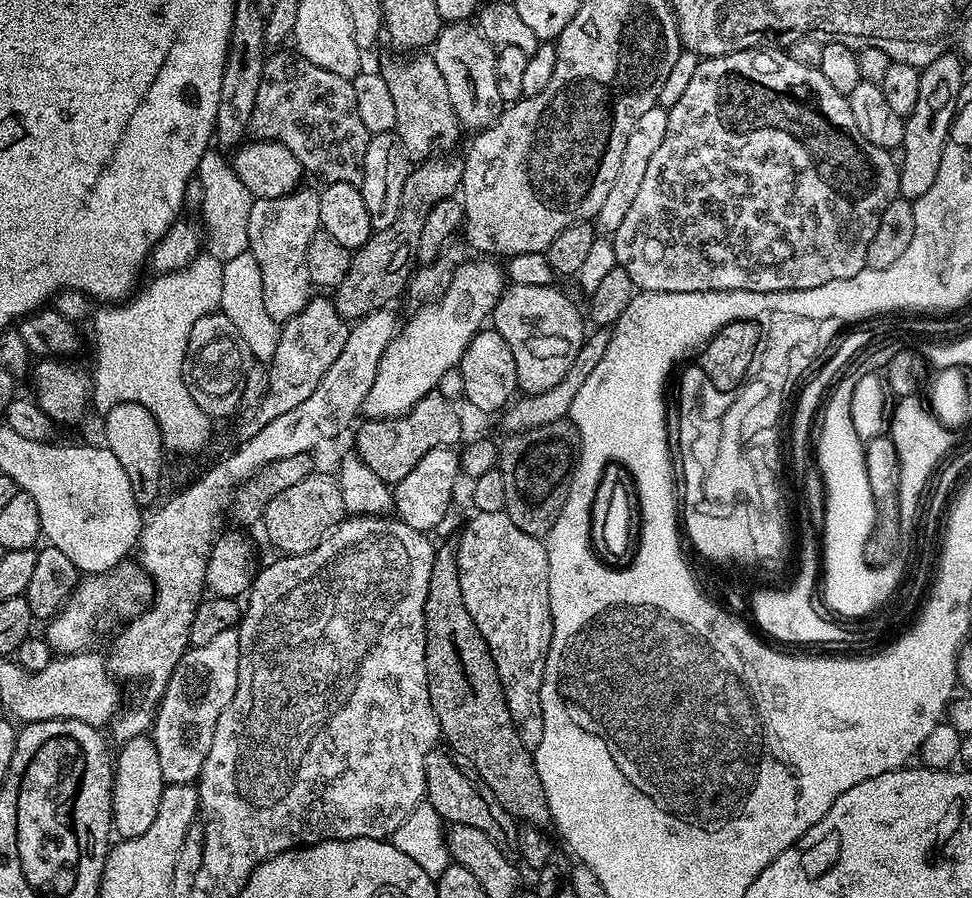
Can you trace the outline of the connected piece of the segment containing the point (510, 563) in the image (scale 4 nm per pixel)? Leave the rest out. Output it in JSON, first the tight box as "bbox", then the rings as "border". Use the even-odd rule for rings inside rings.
{"bbox":[456,511,552,750],"border":[[[507,511],[476,512],[473,517],[473,520],[465,526],[456,551],[463,601],[466,602],[470,617],[477,624],[482,638],[489,646],[517,732],[525,747],[535,750],[538,742],[542,742],[540,691],[546,658],[552,641],[548,549],[541,537],[531,536],[526,529],[518,527],[508,517]]]}

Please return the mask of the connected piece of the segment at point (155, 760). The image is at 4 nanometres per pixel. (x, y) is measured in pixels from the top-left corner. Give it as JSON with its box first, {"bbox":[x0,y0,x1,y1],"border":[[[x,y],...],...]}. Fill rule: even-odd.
{"bbox":[112,734,166,840],"border":[[[141,734],[123,741],[114,756],[112,774],[112,826],[117,837],[129,840],[150,830],[158,815],[160,799],[166,787],[158,746],[151,735]]]}

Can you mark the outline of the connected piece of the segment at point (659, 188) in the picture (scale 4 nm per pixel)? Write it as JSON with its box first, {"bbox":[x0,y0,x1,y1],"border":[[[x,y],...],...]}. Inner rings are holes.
{"bbox":[614,50,900,294],"border":[[[733,50],[724,53],[723,56],[710,56],[701,59],[694,70],[694,78],[690,78],[690,86],[682,93],[682,98],[674,102],[674,106],[668,109],[668,121],[666,122],[666,136],[662,138],[662,146],[654,150],[654,158],[650,158],[650,167],[646,169],[646,174],[642,181],[642,186],[638,189],[638,194],[634,198],[634,203],[630,206],[622,226],[614,233],[614,252],[619,268],[626,270],[630,278],[636,283],[637,289],[641,292],[717,292],[718,290],[746,290],[747,292],[763,292],[765,294],[779,294],[790,290],[810,290],[814,286],[825,285],[826,282],[838,282],[846,278],[859,276],[860,271],[868,263],[866,250],[870,250],[870,238],[874,238],[874,230],[878,230],[878,222],[882,218],[882,210],[890,206],[892,200],[897,199],[900,191],[900,174],[898,167],[891,161],[889,149],[879,148],[868,143],[866,138],[862,138],[862,130],[858,130],[858,122],[854,122],[854,114],[848,105],[847,96],[843,96],[826,78],[822,78],[819,68],[802,66],[799,62],[794,62],[794,58],[788,56],[787,51],[780,52],[739,52]]]}

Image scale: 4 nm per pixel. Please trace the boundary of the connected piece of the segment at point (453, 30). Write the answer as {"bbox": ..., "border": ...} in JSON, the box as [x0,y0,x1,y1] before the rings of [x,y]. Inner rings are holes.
{"bbox":[434,22,502,129],"border":[[[448,22],[441,27],[434,45],[434,59],[438,70],[442,70],[442,78],[446,78],[446,90],[450,90],[454,114],[465,129],[489,128],[502,111],[498,81],[494,74],[497,49],[492,48],[488,40],[491,39],[471,23]]]}

